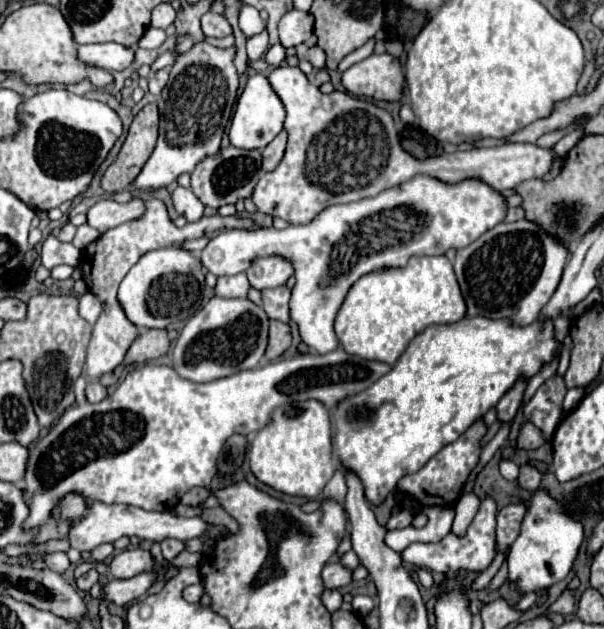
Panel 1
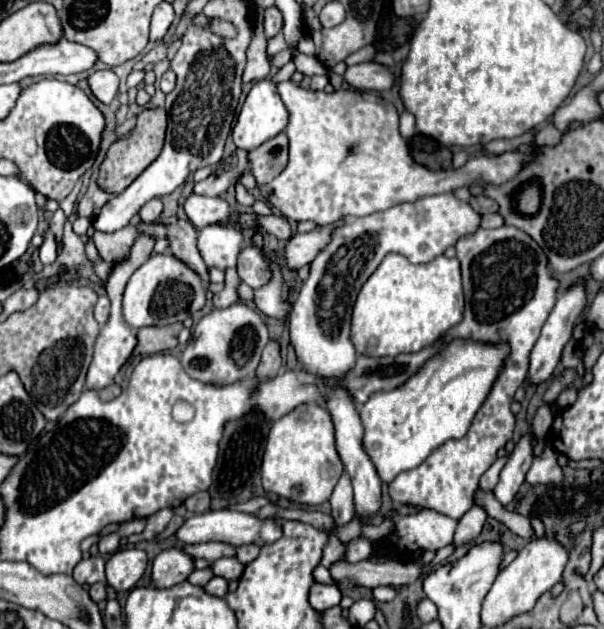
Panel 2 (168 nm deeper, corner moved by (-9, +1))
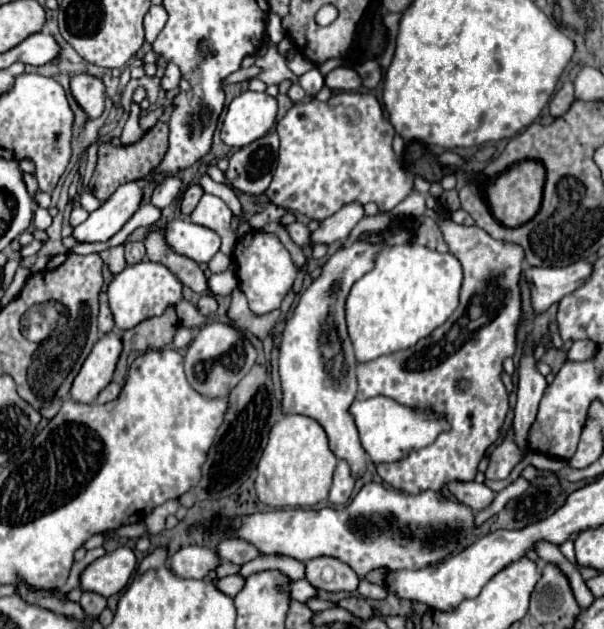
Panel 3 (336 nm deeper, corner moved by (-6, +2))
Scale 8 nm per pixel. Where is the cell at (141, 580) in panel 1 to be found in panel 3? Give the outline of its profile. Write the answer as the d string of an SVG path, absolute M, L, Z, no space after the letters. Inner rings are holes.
M185 546L171 556L171 572L179 578L205 578L219 564L217 552L205 546Z

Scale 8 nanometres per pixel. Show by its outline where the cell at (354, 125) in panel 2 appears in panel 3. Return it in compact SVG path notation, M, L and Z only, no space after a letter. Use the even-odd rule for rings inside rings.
M337 92L327 102L317 98L295 102L287 114L277 122L277 134L281 138L279 164L273 174L273 182L267 188L267 198L285 210L299 212L313 220L325 220L341 210L345 204L375 202L381 212L395 208L411 192L415 192L415 176L411 176L391 146L395 128L383 114L383 108L371 92Z

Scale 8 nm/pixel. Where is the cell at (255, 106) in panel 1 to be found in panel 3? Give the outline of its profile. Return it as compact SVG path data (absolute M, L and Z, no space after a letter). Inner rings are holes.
M245 90L227 108L221 138L231 148L243 148L265 136L277 118L277 100L267 92Z

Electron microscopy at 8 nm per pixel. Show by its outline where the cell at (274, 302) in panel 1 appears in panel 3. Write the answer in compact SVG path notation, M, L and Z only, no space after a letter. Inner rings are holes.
M253 230L247 236L243 236L237 246L235 246L235 254L233 260L237 264L237 278L239 278L239 286L245 292L247 300L249 300L249 308L253 314L267 314L275 308L281 306L283 296L287 294L287 290L293 286L295 282L295 264L287 252L287 248L279 242L279 238L275 234L267 234L261 230Z

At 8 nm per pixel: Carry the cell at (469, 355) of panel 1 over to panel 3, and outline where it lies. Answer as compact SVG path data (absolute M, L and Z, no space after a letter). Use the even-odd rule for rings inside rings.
M375 396L363 402L355 400L351 406L351 414L357 424L361 444L375 466L385 462L399 462L407 458L407 454L411 454L413 450L429 446L441 432L449 430L449 422L439 414L435 414L435 410L419 410L403 406L387 396Z

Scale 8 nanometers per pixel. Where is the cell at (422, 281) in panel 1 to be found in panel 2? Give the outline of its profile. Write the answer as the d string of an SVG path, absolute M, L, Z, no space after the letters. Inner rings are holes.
M390 253L362 285L352 313L352 343L358 355L386 357L416 353L434 343L442 333L462 321L464 295L458 259L444 255L414 265L398 253Z

